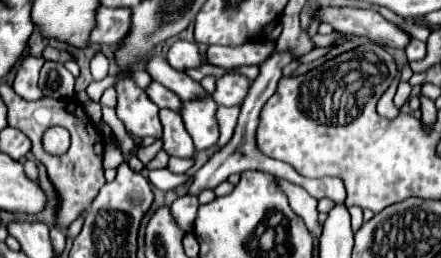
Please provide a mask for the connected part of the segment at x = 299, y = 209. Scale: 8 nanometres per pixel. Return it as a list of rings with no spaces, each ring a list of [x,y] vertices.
[[[276,179],[276,181],[288,195],[288,201],[290,201],[290,207],[294,209],[294,213],[304,219],[304,223],[310,231],[314,231],[314,237],[322,235],[322,221],[318,221],[318,201],[298,185],[292,185],[284,179]]]

